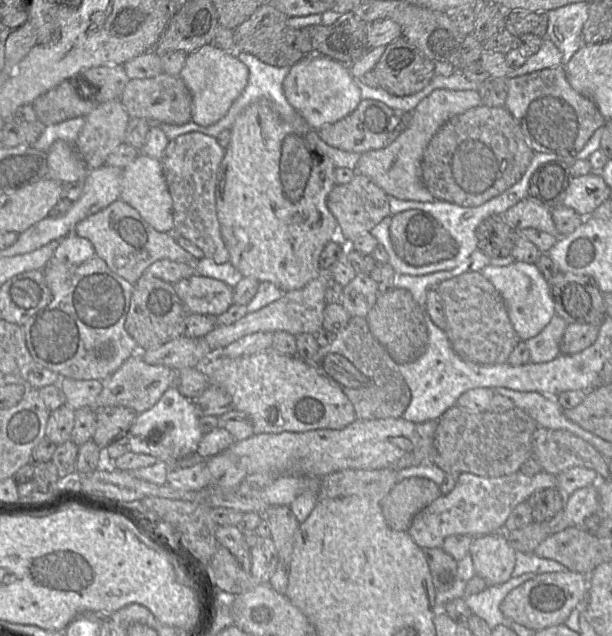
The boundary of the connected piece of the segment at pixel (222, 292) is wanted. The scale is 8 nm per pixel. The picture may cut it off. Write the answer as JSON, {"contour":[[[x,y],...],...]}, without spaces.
{"contour":[[[194,274],[173,285],[191,314],[218,316],[233,304],[233,288],[214,278]]]}

